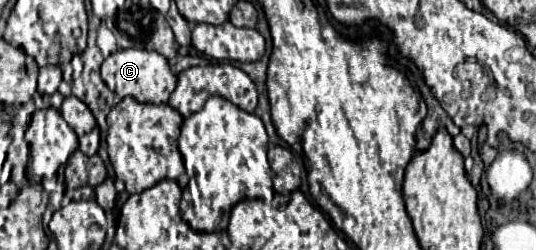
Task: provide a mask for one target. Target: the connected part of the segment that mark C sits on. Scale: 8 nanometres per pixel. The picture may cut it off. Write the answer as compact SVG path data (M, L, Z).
M133 48L113 52L101 64L101 78L109 88L113 88L113 92L119 98L131 96L137 102L151 102L151 104L167 102L171 92L175 90L175 84L177 84L177 76L171 72L167 58L163 58L159 52L133 50Z

